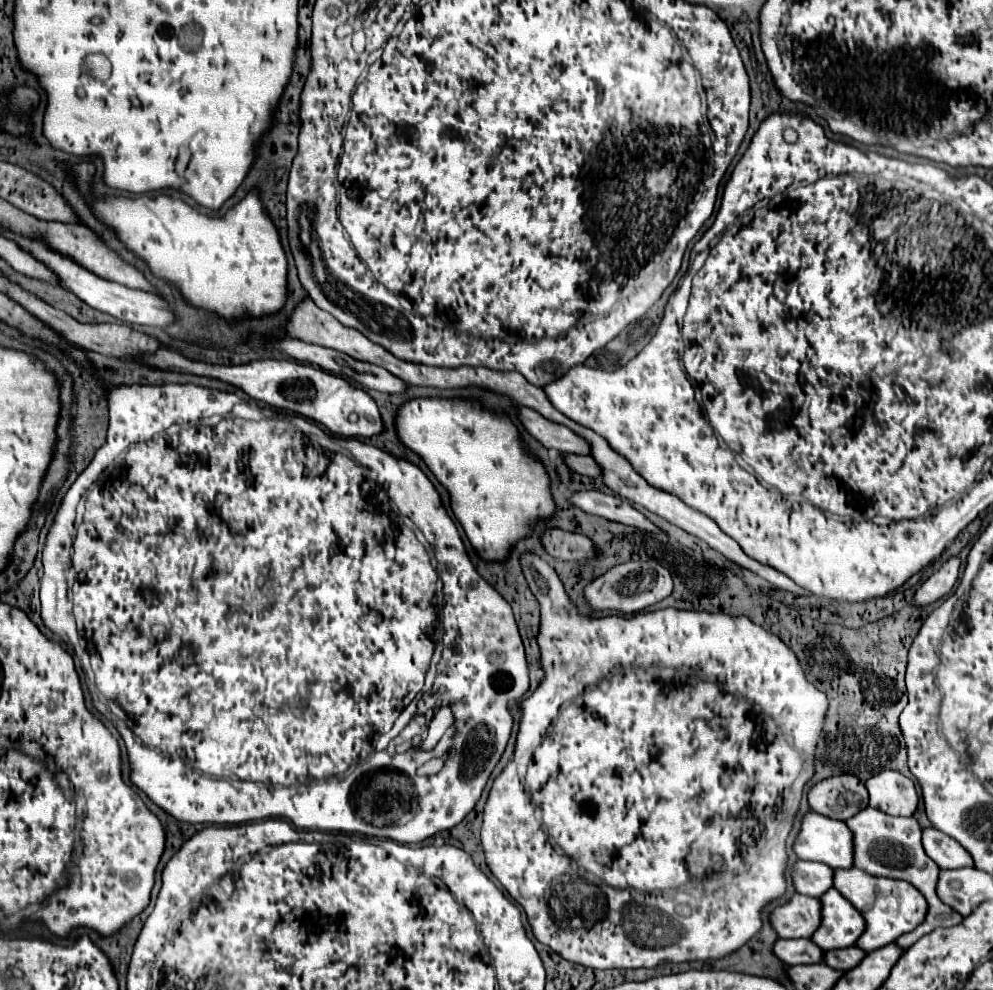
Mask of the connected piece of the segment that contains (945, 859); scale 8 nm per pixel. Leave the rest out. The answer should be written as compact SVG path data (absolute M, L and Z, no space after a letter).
M933 827L923 829L923 849L941 869L959 869L973 865L971 855L955 839Z

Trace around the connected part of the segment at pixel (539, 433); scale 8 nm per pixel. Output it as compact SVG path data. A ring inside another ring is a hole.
M519 407L517 415L519 415L521 425L527 429L527 433L535 437L543 447L557 449L561 453L579 453L579 455L589 453L589 445L579 435L575 435L563 425L547 421L537 411L529 407Z

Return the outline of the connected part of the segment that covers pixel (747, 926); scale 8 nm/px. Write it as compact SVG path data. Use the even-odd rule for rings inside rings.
M527 551L527 553L521 555L521 571L523 571L523 575L525 575L525 579L527 579L527 583L529 583L533 595L537 597L537 601L539 601L539 605L541 605L541 631L539 631L539 635L537 635L537 643L539 643L539 649L541 649L541 661L543 661L543 669L545 669L545 681L537 687L537 691L535 691L529 699L525 699L525 701L521 703L523 715L521 715L521 723L519 723L519 735L517 735L517 745L515 745L515 759L519 759L519 757L521 757L523 753L527 753L527 751L531 753L529 769L527 769L527 775L525 775L525 781L527 781L529 787L525 787L525 783L521 781L521 777L519 777L519 773L517 773L517 763L511 761L511 763L503 769L503 773L495 779L493 789L491 789L491 793L489 793L489 799L487 799L487 805L485 805L481 841L483 841L485 859L487 859L489 869L491 869L493 875L501 881L501 885L509 891L509 895L511 895L519 905L523 905L523 909L527 911L527 919L529 919L529 923L531 923L531 927L533 927L535 937L537 937L543 945L551 947L555 953L559 953L561 957L565 957L567 961L573 961L573 963L579 963L579 965L585 965L585 967L593 967L593 969L637 969L637 967L647 967L647 969L651 969L651 967L655 967L655 965L659 965L659 963L665 963L665 961L675 961L675 963L681 963L681 961L707 961L707 959L719 959L719 957L723 957L723 955L729 955L731 951L735 951L735 949L739 949L741 945L745 945L745 943L761 929L761 915L759 915L759 913L761 913L761 907L765 907L769 901L777 899L777 897L783 895L783 891L785 891L785 877L783 877L785 863L787 863L785 839L787 839L787 833L791 831L793 817L795 817L795 813L797 813L799 799L801 799L801 797L793 791L793 785L795 785L795 781L799 781L799 787L803 787L805 781L807 781L807 777L811 777L811 773L813 773L813 751L815 751L815 743L817 743L817 737L819 737L819 733L821 733L823 717L825 717L825 711L827 711L825 693L821 693L815 685L811 685L811 683L805 679L805 673L801 671L797 657L793 655L793 651L791 651L779 637L775 637L773 633L765 631L765 629L759 627L759 625L753 625L747 617L729 617L729 615L725 615L725 613L679 611L679 609L661 609L661 611L639 613L639 615L631 615L631 617L619 617L619 615L609 615L609 617L583 617L583 615L577 615L575 607L571 605L571 601L569 601L569 597L567 597L567 593L565 593L565 589L563 589L559 577L557 577L553 565L551 565L549 561L545 561L545 559L541 559L539 555ZM647 663L655 663L655 665L661 665L661 667L685 667L685 669L689 669L689 671L685 673L685 675L689 675L689 681L685 679L685 683L679 683L679 685L677 685L677 683L667 683L667 681L659 679L659 677L657 677L657 671L653 673L651 667L647 667ZM725 811L733 811L733 815L729 815L729 819L727 819L727 817L725 817ZM695 841L701 841L701 843L707 845L707 855L703 855L703 867L699 869L699 873L695 871L695 877L701 881L701 883L699 883L701 887L697 887L697 889L707 889L707 891L709 891L711 885L721 885L721 889L719 889L719 891L711 891L711 893L703 891L699 897L693 897L693 895L689 895L687 891L683 891L683 893L681 893L681 891L667 891L667 889L677 889L679 885L683 885L683 873L687 871L687 865L685 865L685 863L687 863L687 855L691 853L691 845L693 845ZM579 869L583 869L585 873L589 873L589 875L593 875L595 879L599 879L601 885L599 885L593 877L585 875L585 873L579 871ZM575 873L583 873L583 877L581 877L583 889L571 887L569 893L563 893L565 887L559 887L559 885L567 885L569 877L571 877L571 879L577 877Z

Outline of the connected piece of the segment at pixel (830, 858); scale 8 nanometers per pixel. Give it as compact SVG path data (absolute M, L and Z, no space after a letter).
M807 811L801 819L793 851L799 859L819 861L833 869L847 869L853 865L853 835L843 821Z

